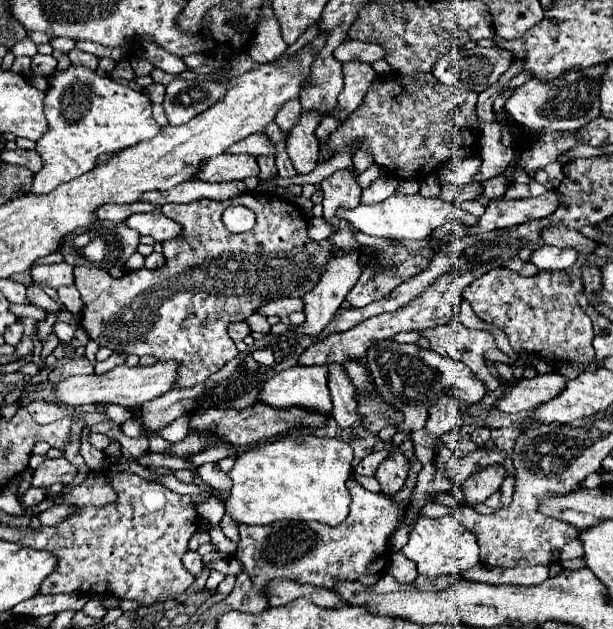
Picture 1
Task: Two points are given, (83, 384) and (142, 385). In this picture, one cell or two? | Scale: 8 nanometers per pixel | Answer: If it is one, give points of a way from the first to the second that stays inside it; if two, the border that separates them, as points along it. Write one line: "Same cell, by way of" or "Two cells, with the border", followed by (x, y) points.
Same cell, by way of (112, 384)

